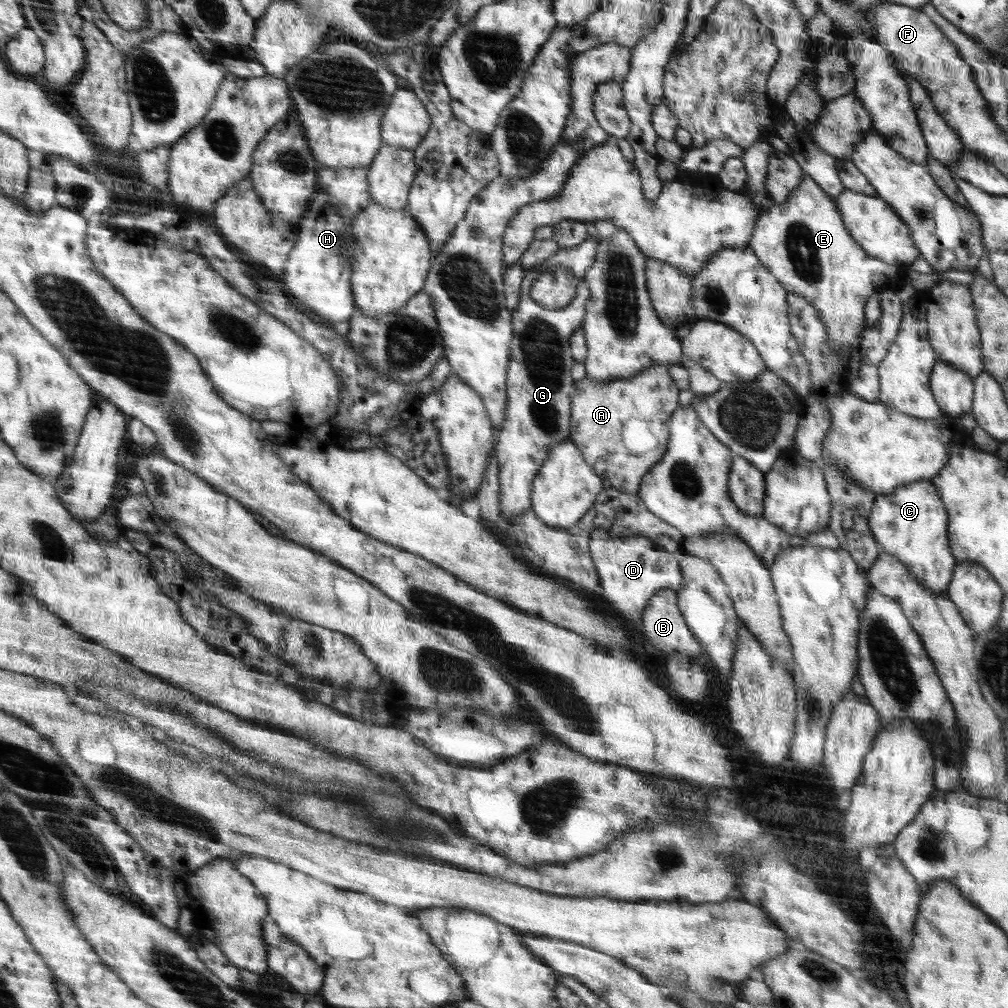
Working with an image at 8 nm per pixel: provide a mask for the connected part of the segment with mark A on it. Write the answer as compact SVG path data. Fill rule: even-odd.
M670 364L654 365L627 379L598 382L584 377L575 381L575 393L571 396L571 441L575 442L587 464L612 483L612 488L637 495L644 476L647 476L667 453L670 421L678 404L678 392L680 390L670 376ZM628 422L644 422L650 434L656 438L656 446L648 452L628 452Z

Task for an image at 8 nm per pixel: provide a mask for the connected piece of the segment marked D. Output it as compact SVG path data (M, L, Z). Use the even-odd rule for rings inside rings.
M594 529L590 542L591 558L594 560L599 582L602 584L601 596L608 608L622 620L638 622L643 620L644 609L659 590L672 589L681 592L684 574L679 566L678 556L664 550L652 539L643 536L616 537L604 529Z

